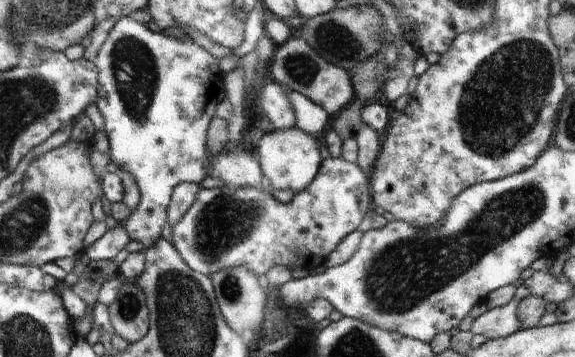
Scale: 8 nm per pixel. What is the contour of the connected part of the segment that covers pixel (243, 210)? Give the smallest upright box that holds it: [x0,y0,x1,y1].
[172,158,372,279]

